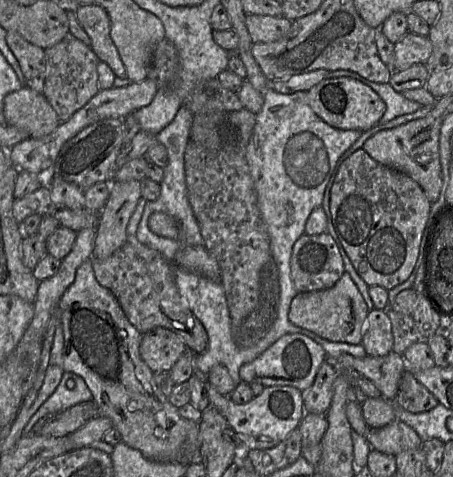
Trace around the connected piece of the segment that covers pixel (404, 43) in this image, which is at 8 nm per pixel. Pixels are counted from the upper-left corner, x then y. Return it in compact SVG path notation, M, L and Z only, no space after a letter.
M408 32L395 44L392 73L405 70L415 64L427 64L432 54L428 36Z

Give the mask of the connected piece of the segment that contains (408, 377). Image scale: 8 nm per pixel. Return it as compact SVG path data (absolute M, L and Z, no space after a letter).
M409 369L403 372L399 381L394 403L399 408L411 412L427 412L437 406L435 396L424 387Z

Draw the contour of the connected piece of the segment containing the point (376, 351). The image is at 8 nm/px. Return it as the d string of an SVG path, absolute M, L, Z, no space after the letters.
M372 309L366 319L366 326L361 341L366 355L385 356L392 351L392 326L386 311Z

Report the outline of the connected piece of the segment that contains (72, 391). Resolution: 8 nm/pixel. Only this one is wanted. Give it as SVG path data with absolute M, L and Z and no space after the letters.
M65 372L56 390L29 420L23 435L32 433L41 419L55 416L76 404L91 400L92 393L84 379L75 373Z

